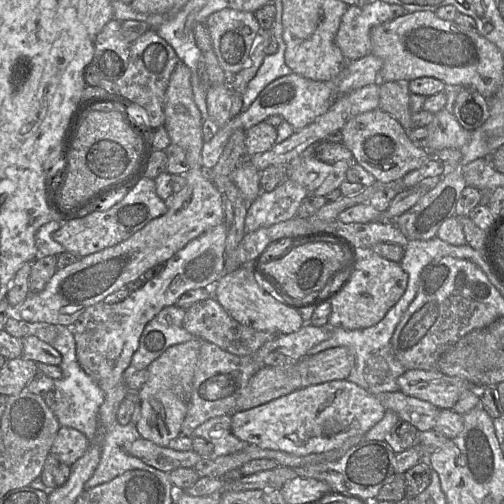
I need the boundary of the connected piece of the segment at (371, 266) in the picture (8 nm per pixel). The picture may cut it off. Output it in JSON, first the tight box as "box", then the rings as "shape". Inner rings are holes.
{"box":[328,249,408,330],"shape":[[[359,249],[355,269],[342,289],[330,301],[332,311],[328,324],[334,328],[347,330],[364,329],[381,321],[387,312],[398,302],[404,294],[408,282],[408,274],[402,269],[400,263],[390,261],[379,256],[370,249]]]}

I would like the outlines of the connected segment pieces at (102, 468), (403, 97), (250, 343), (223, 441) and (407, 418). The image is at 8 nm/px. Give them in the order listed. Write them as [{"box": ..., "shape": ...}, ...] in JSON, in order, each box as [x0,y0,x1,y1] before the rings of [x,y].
[{"box":[84,421,161,489],"shape":[[[116,421],[105,428],[99,464],[92,476],[85,482],[84,489],[106,483],[130,470],[139,469],[160,473],[161,470],[145,464],[123,450],[126,442],[133,442],[140,437],[136,425],[132,421],[126,425],[121,425]]]},{"box":[378,82,413,131],"shape":[[[379,82],[378,108],[389,113],[406,131],[413,129],[410,92],[406,83]]]},{"box":[183,298,277,356],"shape":[[[215,298],[193,304],[186,310],[183,327],[195,338],[216,344],[221,349],[237,356],[253,356],[277,334],[258,331],[233,319]]]},{"box":[193,415,250,457],"shape":[[[231,415],[218,416],[205,421],[194,430],[193,436],[212,443],[214,457],[240,452],[250,445],[232,433]]]},{"box":[376,391,440,432],"shape":[[[401,391],[385,392],[376,396],[385,410],[394,412],[399,420],[412,424],[419,432],[434,429],[440,409],[433,404]]]}]

